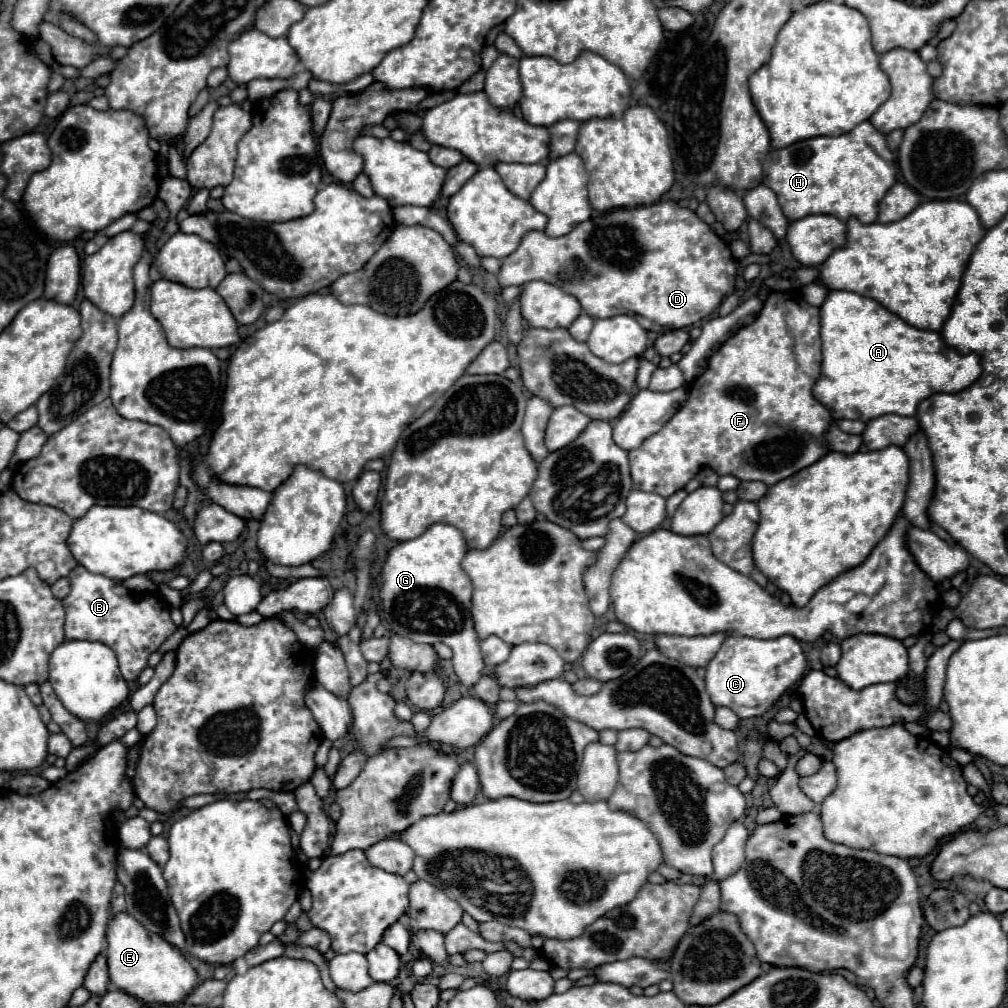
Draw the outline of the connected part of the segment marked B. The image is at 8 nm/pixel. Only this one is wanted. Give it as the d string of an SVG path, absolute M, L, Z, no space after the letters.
M76 565L68 573L68 581L72 589L62 601L66 611L66 639L86 639L108 645L118 657L122 677L126 681L136 681L142 669L148 665L148 657L158 651L158 647L176 631L176 625L170 619L168 605L162 601L162 597L154 593L134 597L132 591L122 585L122 581L108 579L104 575L94 575L82 565Z

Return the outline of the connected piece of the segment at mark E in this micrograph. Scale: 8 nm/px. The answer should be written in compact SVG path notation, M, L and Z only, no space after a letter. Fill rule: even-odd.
M128 913L112 917L106 957L110 983L148 1005L176 1005L198 983L192 963L186 961L186 957L182 957L172 945L166 945L162 937L146 933L146 929L142 929L142 925L138 925L138 921Z

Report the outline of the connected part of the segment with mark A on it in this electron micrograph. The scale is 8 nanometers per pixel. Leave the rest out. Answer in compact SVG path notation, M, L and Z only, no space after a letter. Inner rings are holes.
M830 291L826 301L820 307L822 317L822 373L814 383L814 397L826 405L834 421L840 419L858 419L870 421L888 413L896 415L914 415L922 399L934 393L958 393L970 387L982 373L978 355L962 355L950 349L940 333L924 331L908 325L898 315L884 309L874 299L862 297L852 291Z

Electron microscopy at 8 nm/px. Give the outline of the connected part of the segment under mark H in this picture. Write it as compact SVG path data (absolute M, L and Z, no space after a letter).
M870 121L860 123L844 135L812 137L784 149L770 149L762 169L762 183L776 193L788 221L812 213L826 213L840 221L856 217L862 223L874 223L882 197L896 181L894 155L886 147L886 137Z

